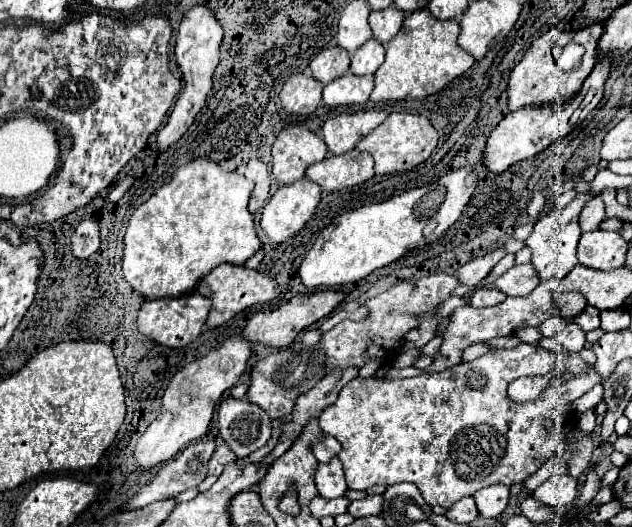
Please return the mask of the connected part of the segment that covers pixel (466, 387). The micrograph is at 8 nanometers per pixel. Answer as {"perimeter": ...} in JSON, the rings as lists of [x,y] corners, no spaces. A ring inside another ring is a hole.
{"perimeter":[[[520,344],[512,350],[492,348],[474,362],[462,362],[444,372],[424,372],[404,380],[354,378],[342,388],[338,400],[322,410],[320,428],[342,444],[338,458],[344,464],[348,488],[368,490],[374,484],[390,486],[398,482],[414,482],[430,506],[438,504],[450,508],[460,498],[472,496],[484,486],[496,482],[512,486],[514,482],[526,480],[554,456],[558,446],[562,446],[566,432],[574,428],[568,404],[586,394],[600,382],[600,378],[594,368],[588,374],[574,376],[570,380],[552,378],[554,374],[558,374],[558,356],[554,350],[542,348],[540,344]],[[536,374],[550,378],[542,398],[522,404],[512,402],[506,394],[508,384],[520,376]]]}

